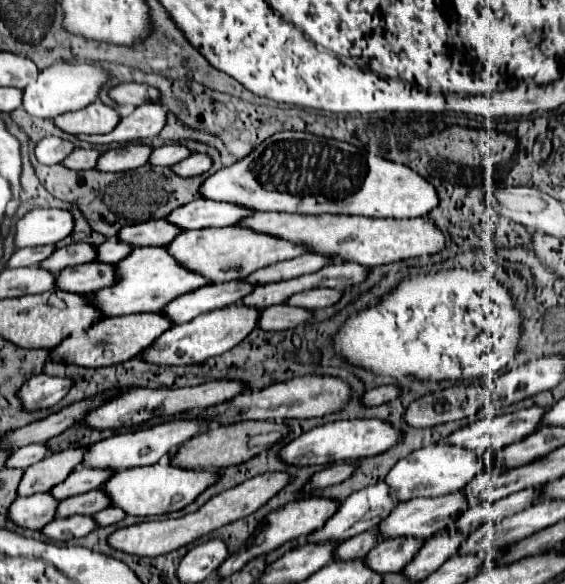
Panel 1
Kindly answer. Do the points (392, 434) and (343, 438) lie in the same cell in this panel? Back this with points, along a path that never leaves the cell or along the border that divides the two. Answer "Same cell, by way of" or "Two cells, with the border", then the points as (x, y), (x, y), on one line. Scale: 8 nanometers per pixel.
Same cell, by way of (358, 442)

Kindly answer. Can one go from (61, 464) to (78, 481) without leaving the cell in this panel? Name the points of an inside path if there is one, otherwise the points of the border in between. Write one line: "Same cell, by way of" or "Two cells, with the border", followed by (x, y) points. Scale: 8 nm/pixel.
Two cells, with the border (49, 493), (53, 486), (63, 482), (65, 478), (69, 477), (69, 474), (73, 473), (77, 466), (81, 465)

